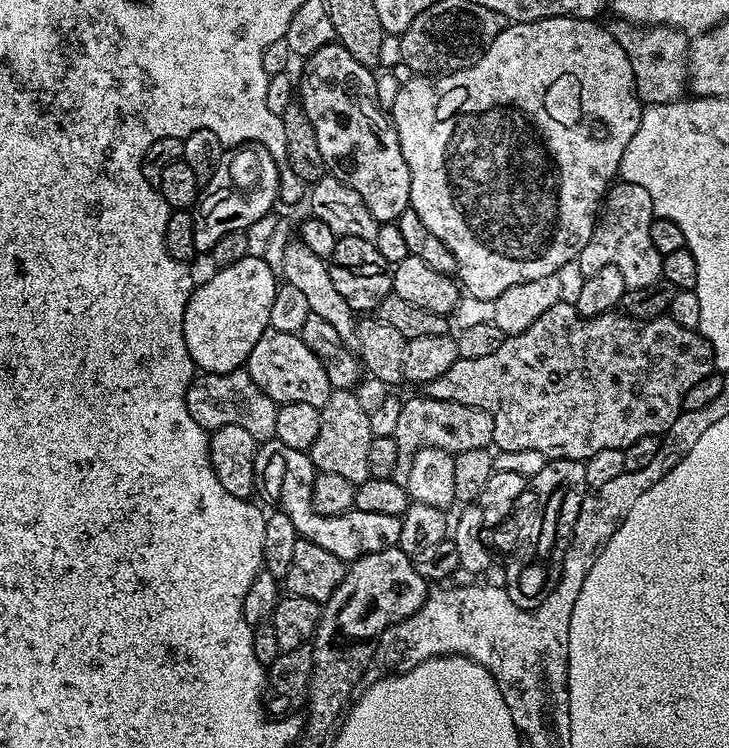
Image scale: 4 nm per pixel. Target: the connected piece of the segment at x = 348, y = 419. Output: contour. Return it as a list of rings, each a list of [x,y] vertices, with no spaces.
[[[334,390],[327,402],[320,407],[322,423],[318,426],[318,438],[310,450],[312,464],[317,473],[339,474],[351,484],[361,484],[370,479],[370,430],[369,409],[352,390]]]

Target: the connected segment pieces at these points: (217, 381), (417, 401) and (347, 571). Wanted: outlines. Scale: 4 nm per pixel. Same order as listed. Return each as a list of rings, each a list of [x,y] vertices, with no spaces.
[[[247,370],[226,374],[205,372],[197,375],[188,388],[186,406],[190,410],[190,418],[194,418],[194,422],[198,422],[198,426],[205,430],[215,430],[222,426],[242,426],[242,430],[254,434],[257,442],[273,439],[276,435],[274,422],[278,418],[278,405],[257,386]]]
[[[423,394],[405,399],[400,406],[398,426],[394,430],[393,438],[398,442],[398,454],[414,455],[420,448],[441,448],[450,453],[465,452],[488,448],[494,441],[494,418],[486,410],[466,406],[462,402],[446,402],[438,398],[430,398]]]
[[[399,546],[378,550],[378,554],[366,554],[351,561],[344,569],[338,590],[323,601],[322,607],[328,612],[328,632],[324,636],[336,636],[336,632],[348,632],[348,636],[380,635],[392,624],[410,618],[424,605],[430,591],[429,581],[414,570],[412,557]]]

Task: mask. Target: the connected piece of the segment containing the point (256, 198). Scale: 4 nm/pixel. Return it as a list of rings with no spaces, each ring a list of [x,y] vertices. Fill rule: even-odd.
[[[245,144],[243,146],[232,146],[221,155],[214,174],[202,188],[202,195],[197,199],[192,212],[194,222],[194,246],[197,253],[211,253],[214,242],[231,232],[242,232],[249,228],[258,218],[269,215],[273,211],[272,203],[277,203],[280,195],[280,175],[274,158],[266,149],[256,144]]]

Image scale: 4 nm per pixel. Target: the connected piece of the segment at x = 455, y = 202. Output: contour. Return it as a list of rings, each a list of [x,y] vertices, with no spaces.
[[[569,16],[542,18],[525,24],[509,23],[469,68],[437,76],[416,74],[410,82],[399,85],[395,90],[390,119],[402,146],[402,158],[406,158],[406,166],[410,166],[410,207],[437,238],[442,238],[446,250],[454,254],[463,291],[485,302],[496,300],[502,290],[510,290],[510,286],[518,286],[518,282],[534,282],[534,278],[554,276],[559,268],[566,266],[566,262],[579,257],[586,242],[590,242],[604,196],[617,179],[622,154],[626,154],[626,145],[630,138],[634,138],[634,130],[638,130],[638,122],[644,113],[626,50],[618,46],[611,31],[603,28],[600,22]]]

